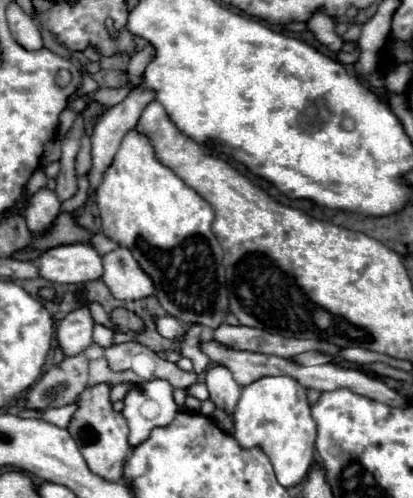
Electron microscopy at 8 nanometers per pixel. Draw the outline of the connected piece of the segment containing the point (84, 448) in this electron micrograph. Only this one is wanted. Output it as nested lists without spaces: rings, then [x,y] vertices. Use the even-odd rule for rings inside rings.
[[[106,382],[88,386],[88,396],[78,398],[78,410],[74,412],[68,432],[76,440],[88,468],[102,476],[104,480],[118,482],[122,480],[122,470],[124,470],[124,460],[132,454],[132,446],[128,444],[128,424],[122,416],[122,412],[116,412],[110,402],[110,390],[112,386]]]

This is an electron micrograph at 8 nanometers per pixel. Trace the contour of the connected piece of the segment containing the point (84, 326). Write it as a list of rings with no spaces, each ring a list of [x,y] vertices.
[[[88,306],[76,308],[58,324],[58,344],[66,356],[84,352],[92,344],[94,320]]]

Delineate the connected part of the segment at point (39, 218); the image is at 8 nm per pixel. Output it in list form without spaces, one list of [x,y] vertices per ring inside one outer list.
[[[40,188],[36,194],[30,196],[24,214],[32,234],[46,232],[52,226],[54,218],[60,214],[60,200],[52,190]]]

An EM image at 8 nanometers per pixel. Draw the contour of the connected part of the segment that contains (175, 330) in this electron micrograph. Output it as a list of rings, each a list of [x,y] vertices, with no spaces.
[[[158,316],[158,318],[154,318],[154,322],[156,322],[156,330],[160,332],[160,336],[164,336],[168,340],[180,340],[180,342],[184,340],[188,326],[184,326],[176,318],[172,318],[172,316]]]

